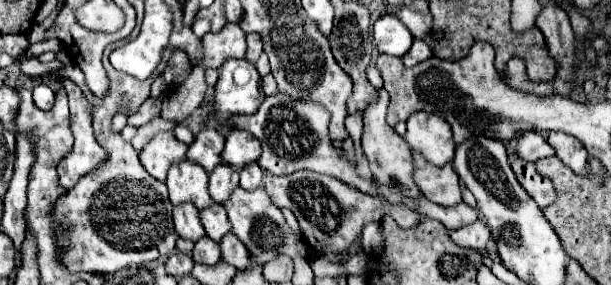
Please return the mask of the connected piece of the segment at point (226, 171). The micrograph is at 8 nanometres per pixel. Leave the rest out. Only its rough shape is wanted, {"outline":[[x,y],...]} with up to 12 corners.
{"outline":[[221,163],[209,173],[209,195],[225,203],[239,173]]}

